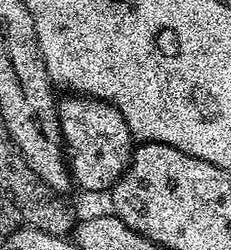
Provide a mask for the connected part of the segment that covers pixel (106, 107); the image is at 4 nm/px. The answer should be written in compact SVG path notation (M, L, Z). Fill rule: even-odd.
M75 92L64 97L59 99L56 111L71 181L84 190L107 191L132 163L134 139L130 128L126 120L122 120L122 112L101 98L90 98Z

